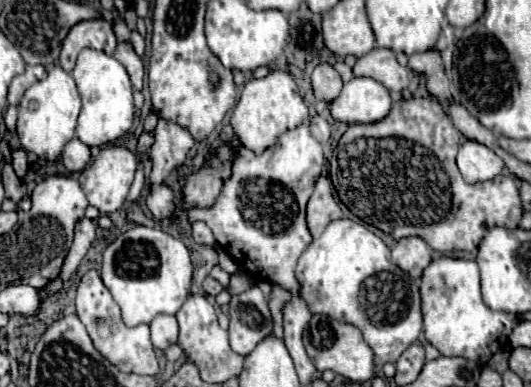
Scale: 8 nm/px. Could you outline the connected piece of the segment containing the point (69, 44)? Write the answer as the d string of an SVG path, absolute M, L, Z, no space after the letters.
M92 18L92 20L82 20L76 26L70 28L68 36L62 42L62 52L60 52L60 66L66 72L72 72L74 62L78 58L78 52L84 48L94 48L94 50L112 50L108 54L114 54L118 46L118 40L112 30L112 22L104 18Z

